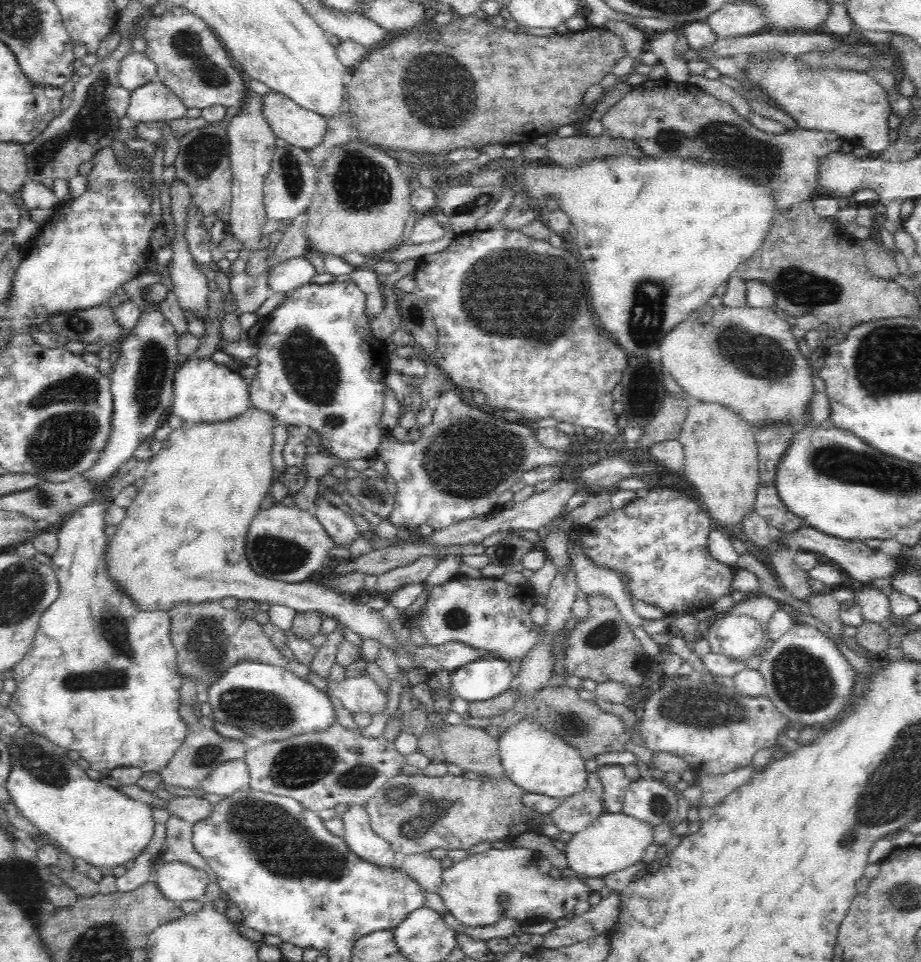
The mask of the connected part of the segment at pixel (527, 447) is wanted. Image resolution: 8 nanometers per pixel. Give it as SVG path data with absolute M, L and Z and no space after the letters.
M451 385L440 391L437 399L432 422L420 428L417 442L400 442L388 433L377 448L375 458L382 459L398 487L395 507L389 514L389 520L396 526L416 528L430 524L438 530L461 520L486 517L498 508L500 495L510 491L526 472L568 458L568 449L558 451L542 447L533 429L504 420L498 422L500 409L486 403L465 404L459 389Z

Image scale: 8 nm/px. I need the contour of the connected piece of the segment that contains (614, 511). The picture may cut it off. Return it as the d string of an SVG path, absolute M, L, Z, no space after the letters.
M650 488L646 495L634 498L622 508L610 508L602 518L576 527L576 543L596 566L618 573L632 597L660 608L665 614L682 612L692 606L711 611L716 600L730 594L733 576L730 567L714 560L710 554L708 537L711 530L708 513L690 496L672 488Z

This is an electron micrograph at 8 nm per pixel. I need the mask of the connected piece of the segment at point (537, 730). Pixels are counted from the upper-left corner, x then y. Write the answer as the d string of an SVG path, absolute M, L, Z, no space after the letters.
M521 720L513 724L499 740L499 753L504 774L524 792L538 793L562 802L587 787L589 772L578 751L534 721Z

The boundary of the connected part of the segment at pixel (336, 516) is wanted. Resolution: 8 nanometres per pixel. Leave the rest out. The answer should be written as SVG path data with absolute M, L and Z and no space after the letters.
M316 496L314 504L313 515L336 544L348 544L358 536L358 527L349 513L321 496Z

